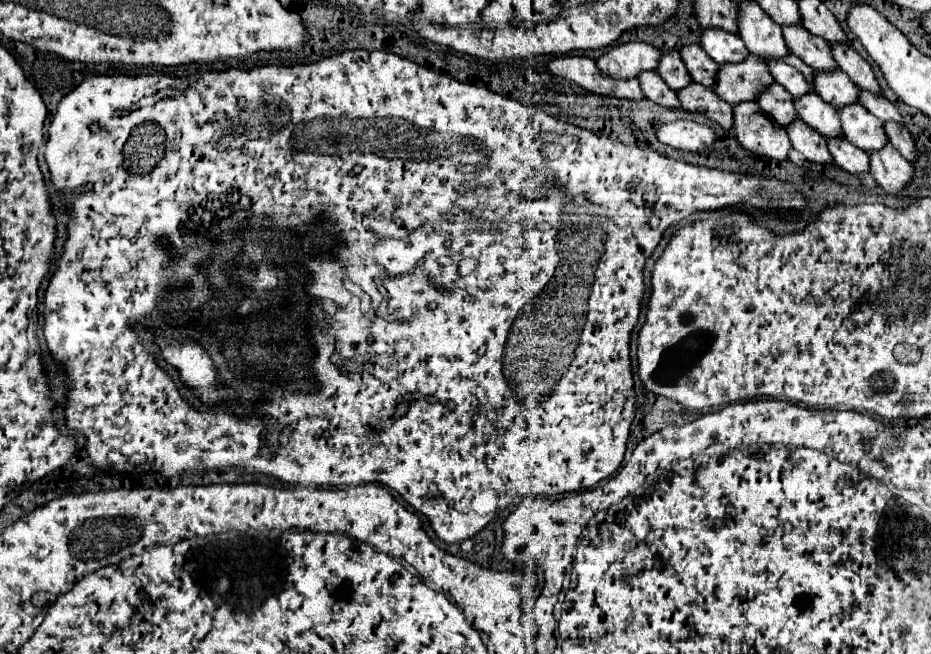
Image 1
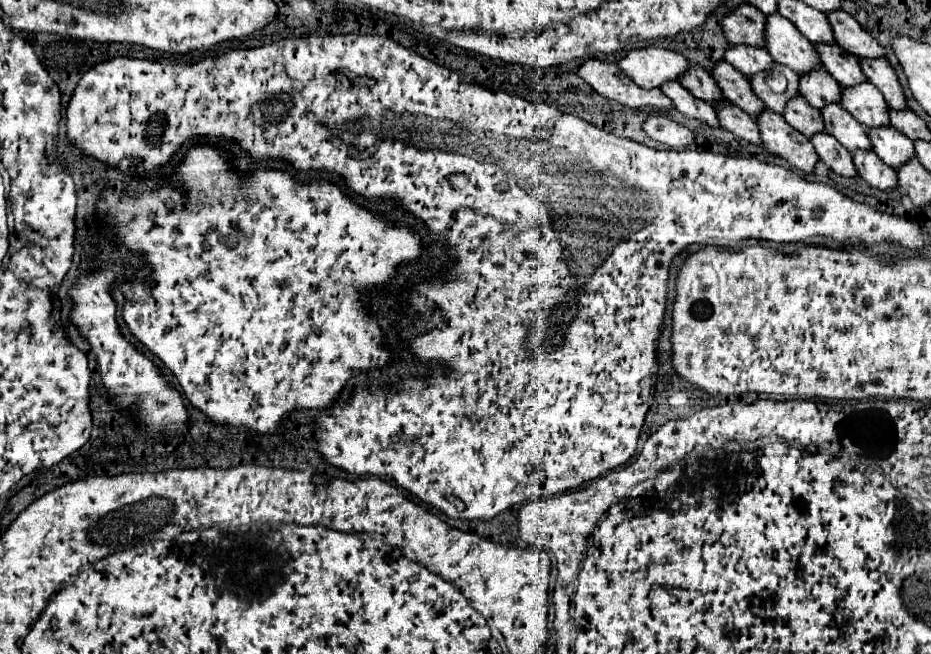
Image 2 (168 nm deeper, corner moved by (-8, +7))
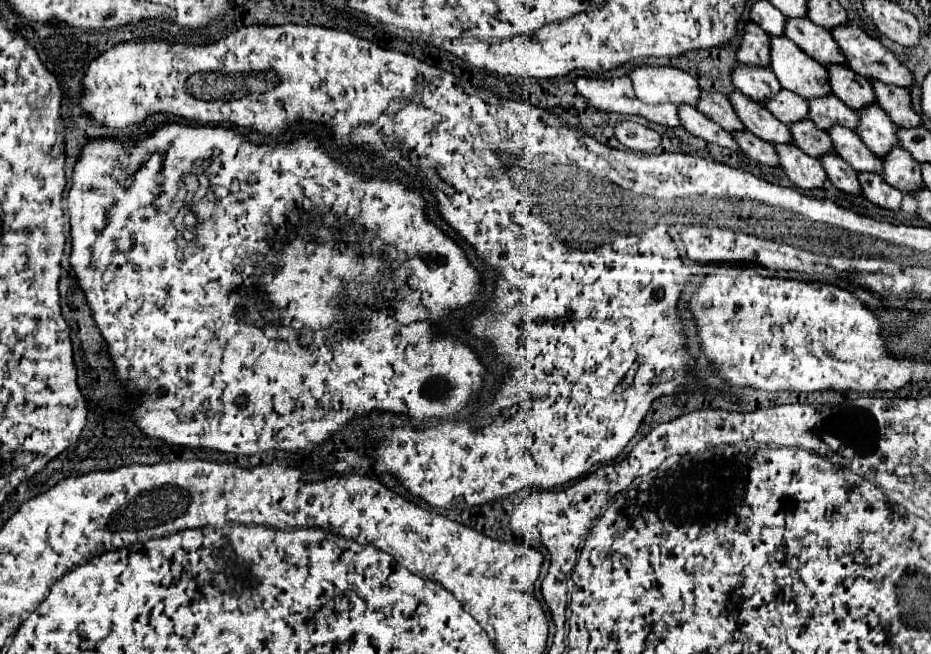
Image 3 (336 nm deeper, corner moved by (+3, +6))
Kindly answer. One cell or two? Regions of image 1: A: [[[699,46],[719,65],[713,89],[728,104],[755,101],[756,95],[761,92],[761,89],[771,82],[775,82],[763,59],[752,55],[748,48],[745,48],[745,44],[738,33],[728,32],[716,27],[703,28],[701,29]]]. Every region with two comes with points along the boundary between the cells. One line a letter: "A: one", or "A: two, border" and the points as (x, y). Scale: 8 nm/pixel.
A: two, border (750, 52), (744, 59), (737, 62), (719, 65)

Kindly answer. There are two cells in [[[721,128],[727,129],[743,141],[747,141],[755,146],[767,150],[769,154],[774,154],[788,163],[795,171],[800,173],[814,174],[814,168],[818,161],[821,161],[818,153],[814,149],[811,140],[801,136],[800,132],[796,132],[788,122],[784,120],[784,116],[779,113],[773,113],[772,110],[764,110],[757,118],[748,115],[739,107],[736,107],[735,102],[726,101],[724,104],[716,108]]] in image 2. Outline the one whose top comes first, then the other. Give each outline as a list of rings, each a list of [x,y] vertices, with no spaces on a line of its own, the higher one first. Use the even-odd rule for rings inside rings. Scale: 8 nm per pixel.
[[[726,101],[716,108],[721,128],[727,129],[743,141],[762,148],[760,128],[755,117],[748,115],[735,102]]]
[[[764,110],[756,121],[762,137],[762,149],[785,159],[795,171],[814,174],[814,168],[821,159],[811,140],[801,136],[800,132],[788,125],[783,115],[772,110]]]

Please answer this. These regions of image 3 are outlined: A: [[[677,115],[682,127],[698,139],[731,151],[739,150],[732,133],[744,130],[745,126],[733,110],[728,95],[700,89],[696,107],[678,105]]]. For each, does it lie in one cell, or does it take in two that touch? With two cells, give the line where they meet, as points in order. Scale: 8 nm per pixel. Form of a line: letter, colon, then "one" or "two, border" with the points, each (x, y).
A: two, border (694, 108), (713, 120), (731, 133)

